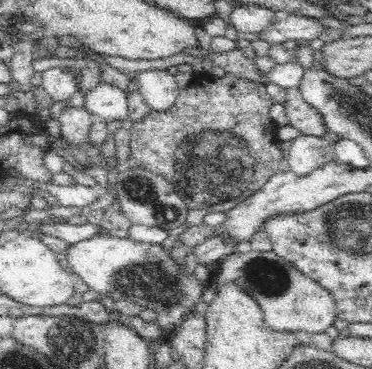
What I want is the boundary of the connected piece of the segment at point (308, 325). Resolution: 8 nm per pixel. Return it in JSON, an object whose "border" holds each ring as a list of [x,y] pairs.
{"border":[[[251,249],[248,253],[231,253],[219,266],[215,280],[211,281],[213,290],[221,284],[234,282],[243,292],[257,301],[264,314],[265,324],[276,331],[305,331],[312,334],[324,333],[333,326],[336,318],[334,296],[314,280],[299,271],[293,263],[281,258],[274,249],[261,252]]]}

